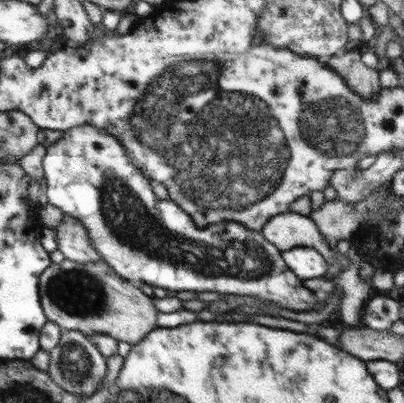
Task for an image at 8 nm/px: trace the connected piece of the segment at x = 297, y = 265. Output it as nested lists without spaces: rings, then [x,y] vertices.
[[[294,247],[282,255],[287,266],[302,280],[323,277],[329,272],[330,265],[315,248]]]

